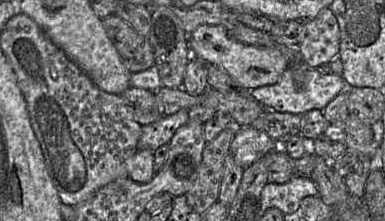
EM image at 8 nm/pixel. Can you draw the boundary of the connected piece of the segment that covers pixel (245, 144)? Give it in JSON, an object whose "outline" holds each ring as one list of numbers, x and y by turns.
{"outline":[[250,125,237,127,230,145,235,162,246,169,277,148,277,143,264,131]]}

